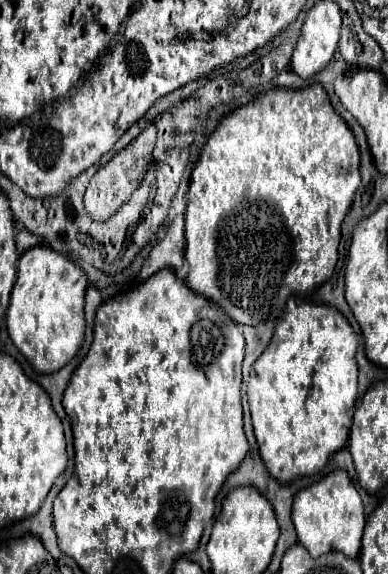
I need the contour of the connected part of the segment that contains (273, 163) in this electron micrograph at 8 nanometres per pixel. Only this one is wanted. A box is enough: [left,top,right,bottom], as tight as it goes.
[184,83,360,325]

